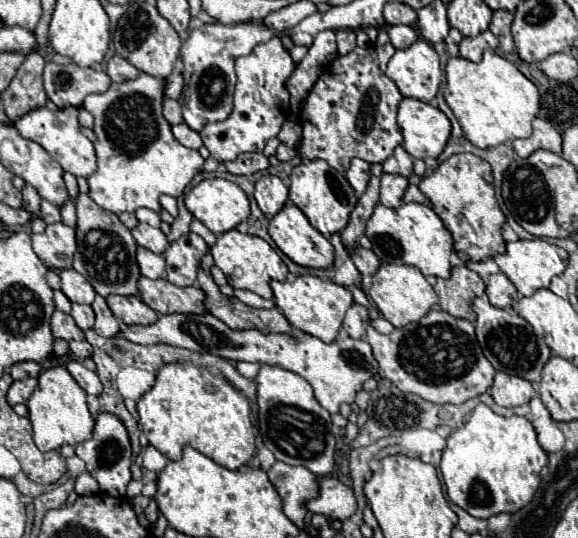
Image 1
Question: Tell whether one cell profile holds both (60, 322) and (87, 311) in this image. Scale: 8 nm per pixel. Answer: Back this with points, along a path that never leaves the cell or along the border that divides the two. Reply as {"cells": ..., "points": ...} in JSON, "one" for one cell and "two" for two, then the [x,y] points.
{"cells":"two","points":[[70,314],[73,317],[73,320],[75,320],[75,324],[77,324],[77,326],[84,331]]}

